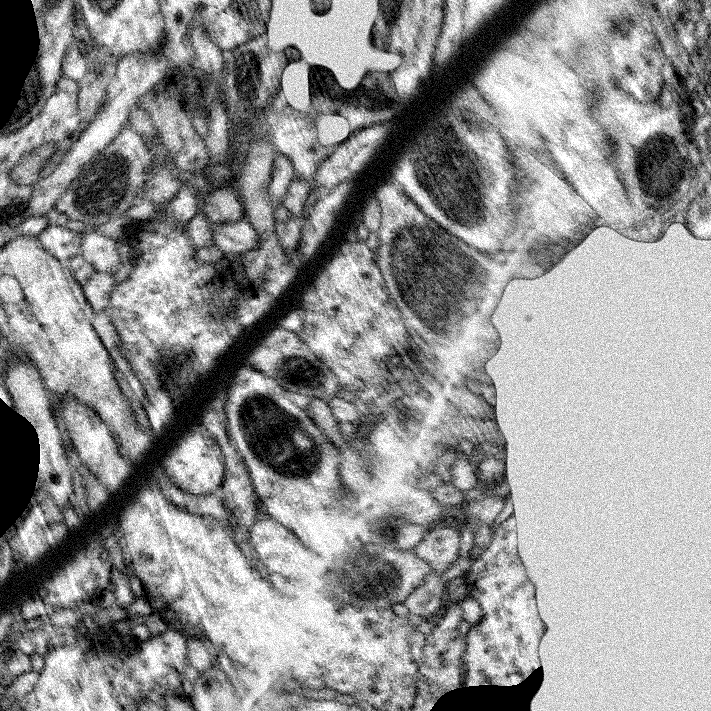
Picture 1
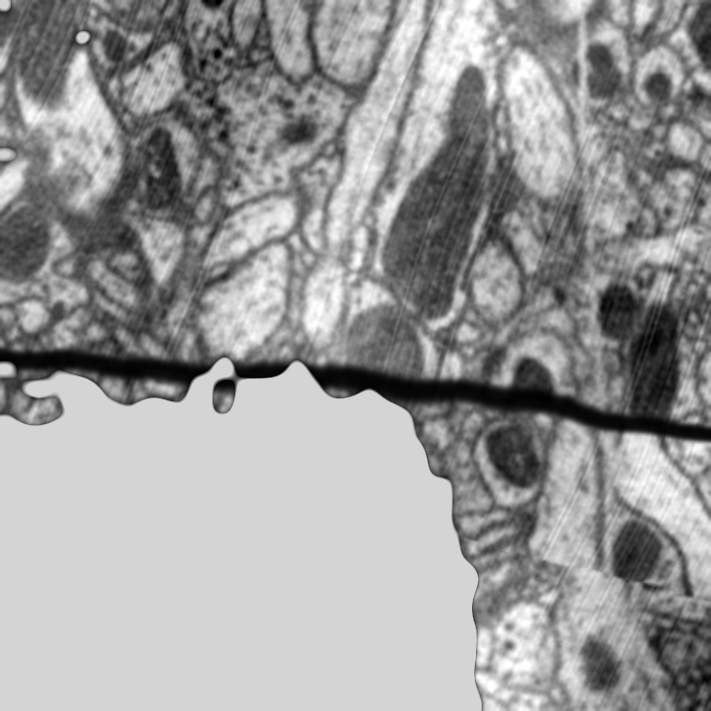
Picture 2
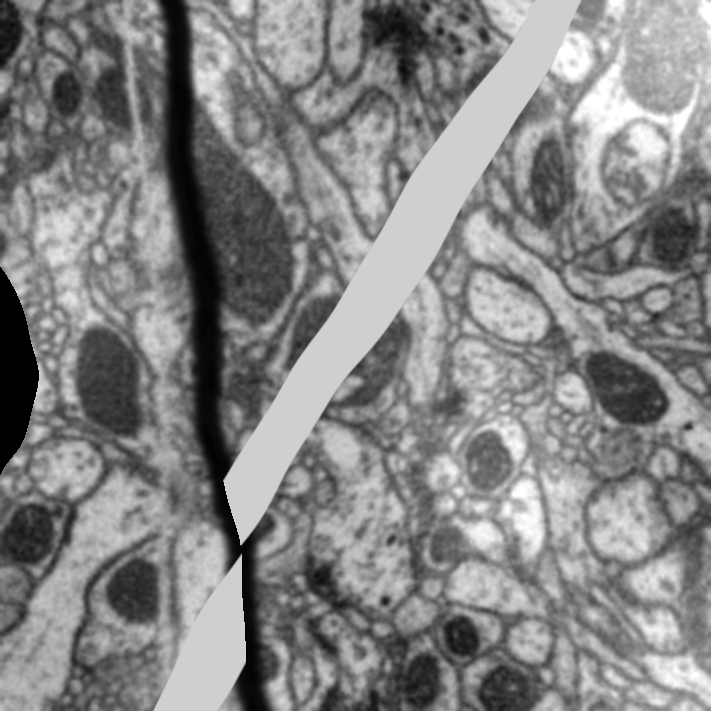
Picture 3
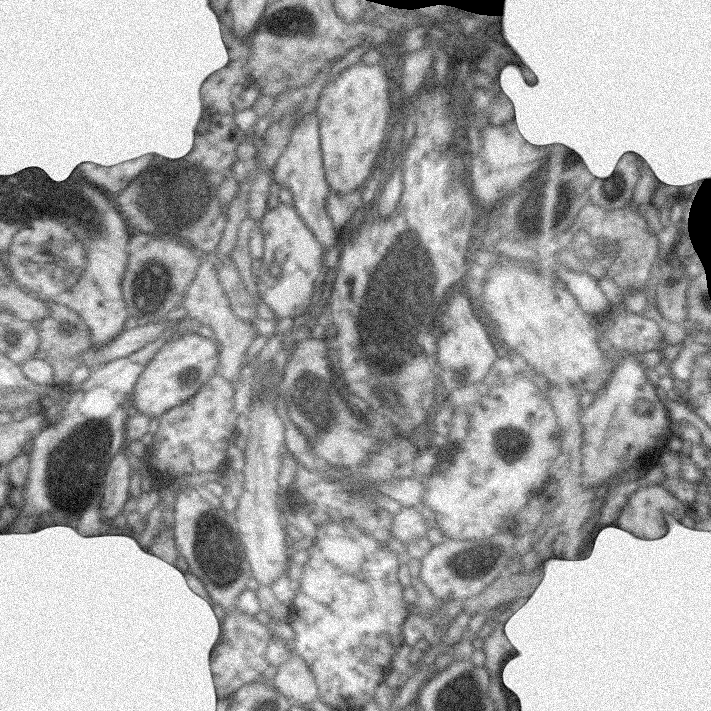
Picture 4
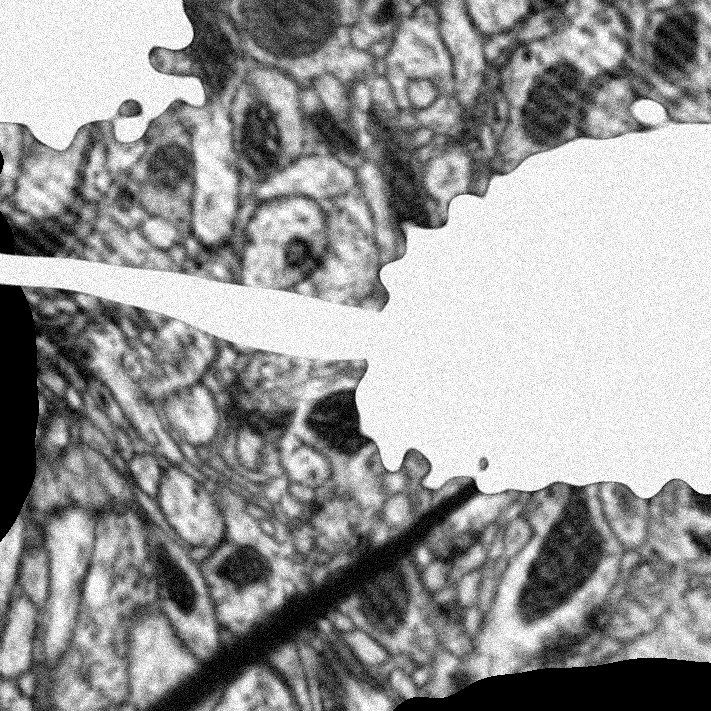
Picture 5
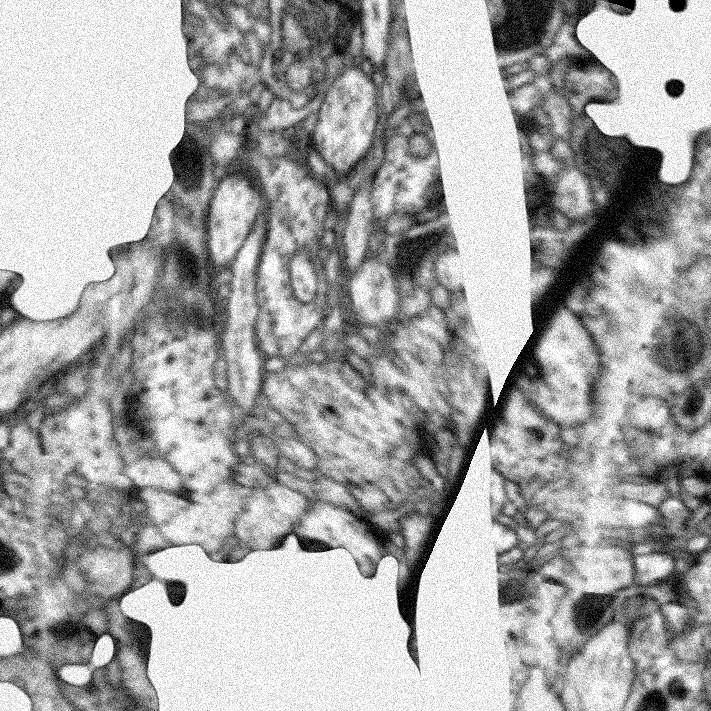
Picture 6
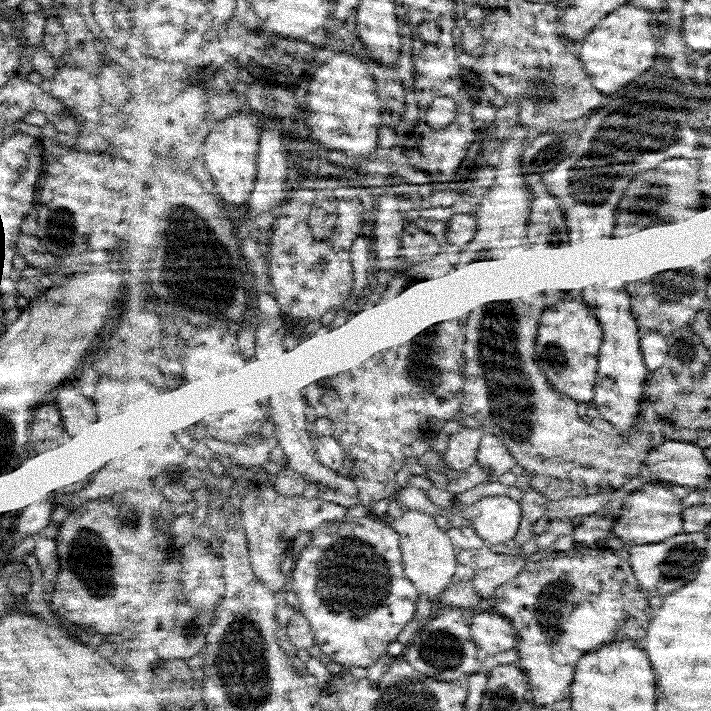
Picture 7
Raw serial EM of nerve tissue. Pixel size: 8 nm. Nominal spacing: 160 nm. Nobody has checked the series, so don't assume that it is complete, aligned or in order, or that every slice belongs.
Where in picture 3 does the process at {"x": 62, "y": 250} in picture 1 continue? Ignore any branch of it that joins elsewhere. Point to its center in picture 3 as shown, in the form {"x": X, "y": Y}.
{"x": 629, "y": 286}

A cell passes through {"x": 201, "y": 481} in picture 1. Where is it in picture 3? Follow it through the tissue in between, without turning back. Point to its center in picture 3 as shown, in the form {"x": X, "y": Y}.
{"x": 628, "y": 521}

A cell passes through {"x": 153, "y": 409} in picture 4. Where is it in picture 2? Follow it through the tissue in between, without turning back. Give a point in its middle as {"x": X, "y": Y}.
{"x": 239, "y": 313}

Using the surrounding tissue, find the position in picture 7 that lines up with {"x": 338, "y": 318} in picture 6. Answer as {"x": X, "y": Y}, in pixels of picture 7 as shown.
{"x": 370, "y": 281}

